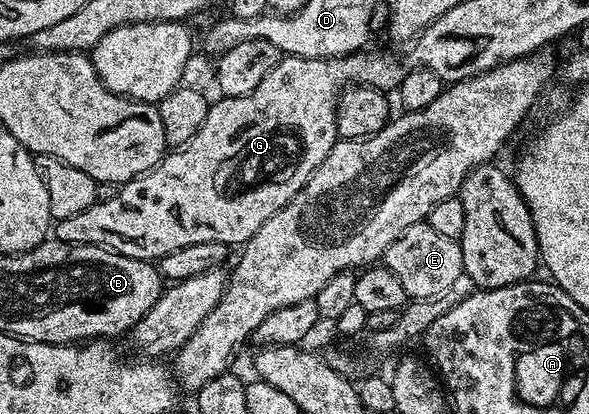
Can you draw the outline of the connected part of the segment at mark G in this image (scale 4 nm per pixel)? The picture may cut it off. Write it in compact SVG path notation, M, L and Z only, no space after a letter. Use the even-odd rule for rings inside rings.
M370 53L343 55L341 59L309 59L308 57L296 57L295 55L285 56L276 65L276 69L272 69L272 73L268 73L268 77L264 77L264 81L260 81L260 85L252 93L232 97L231 99L223 97L211 102L208 117L204 117L204 125L200 125L200 129L193 141L181 149L171 150L154 170L139 175L138 178L131 179L128 183L121 184L116 197L112 197L112 201L96 202L88 209L84 209L84 213L76 213L76 217L64 217L57 220L52 227L53 238L59 243L89 243L91 247L109 247L110 250L120 253L124 257L136 257L147 261L161 261L165 255L172 253L176 249L184 249L188 245L207 243L208 241L216 241L227 245L233 245L233 243L245 245L256 233L256 229L260 229L260 225L264 225L264 221L268 221L268 217L275 215L281 207L289 205L292 197L296 197L299 189L305 187L312 172L317 169L319 163L324 161L324 157L328 157L328 153L338 142L336 109L338 108L338 96L344 85L376 87L383 93L390 93L402 83L407 68L402 67L401 61L396 56L366 54Z

